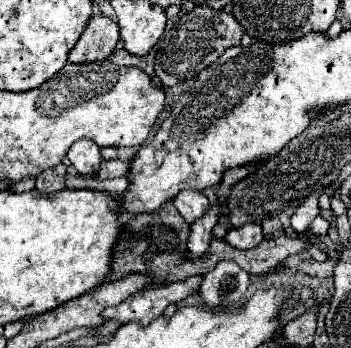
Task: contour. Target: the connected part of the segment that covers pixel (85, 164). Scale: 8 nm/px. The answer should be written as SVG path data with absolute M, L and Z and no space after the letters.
M77 140L71 148L69 148L69 160L75 166L75 170L81 176L91 176L99 170L101 164L101 154L99 154L99 146L95 146L91 140Z

